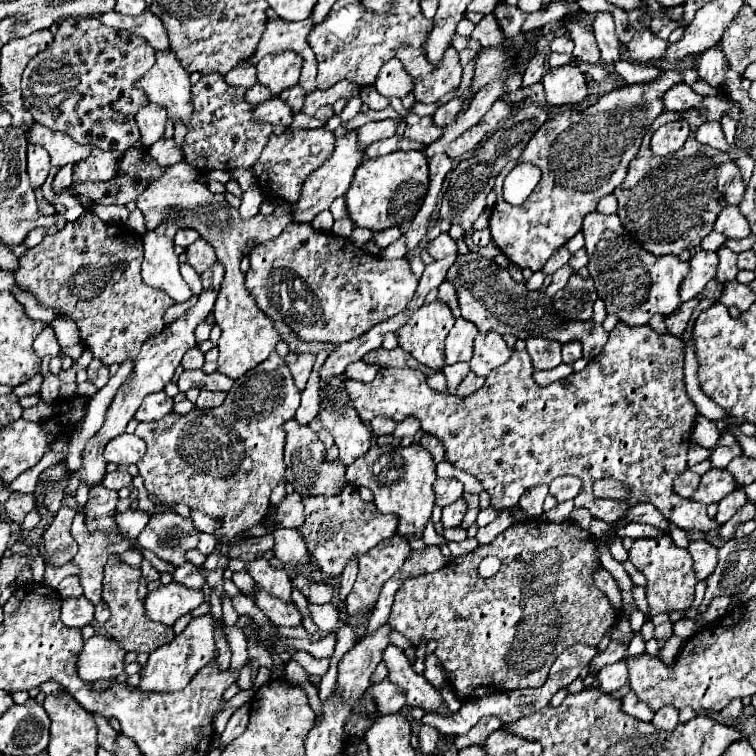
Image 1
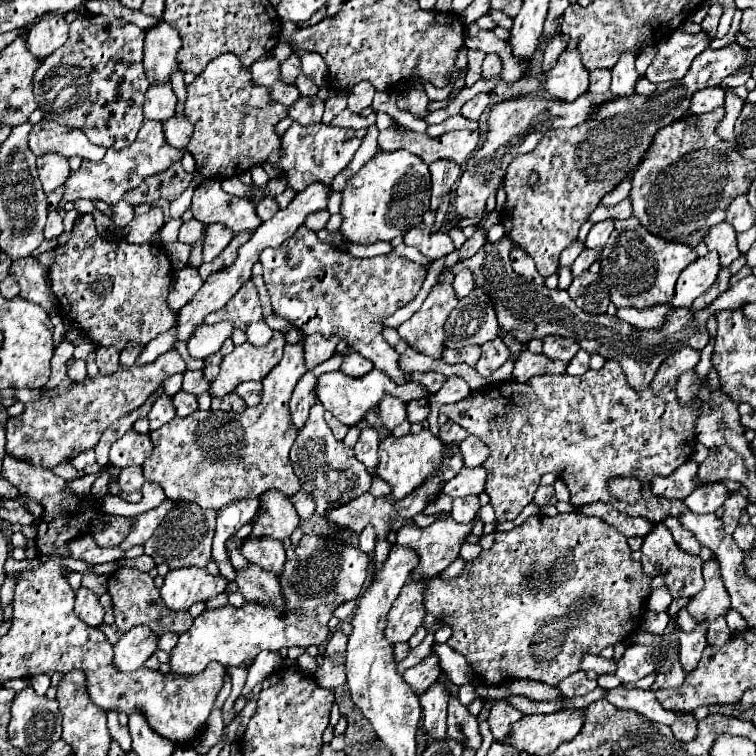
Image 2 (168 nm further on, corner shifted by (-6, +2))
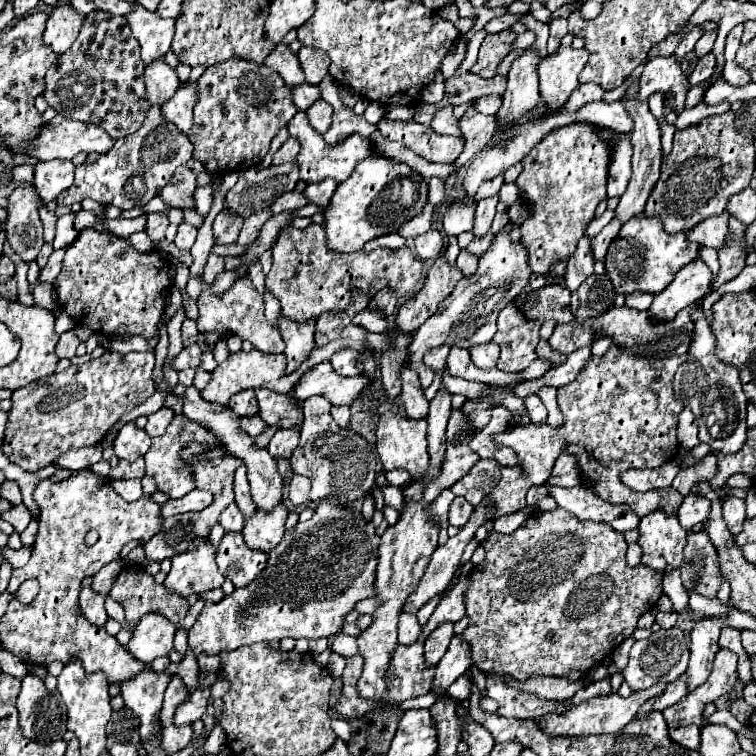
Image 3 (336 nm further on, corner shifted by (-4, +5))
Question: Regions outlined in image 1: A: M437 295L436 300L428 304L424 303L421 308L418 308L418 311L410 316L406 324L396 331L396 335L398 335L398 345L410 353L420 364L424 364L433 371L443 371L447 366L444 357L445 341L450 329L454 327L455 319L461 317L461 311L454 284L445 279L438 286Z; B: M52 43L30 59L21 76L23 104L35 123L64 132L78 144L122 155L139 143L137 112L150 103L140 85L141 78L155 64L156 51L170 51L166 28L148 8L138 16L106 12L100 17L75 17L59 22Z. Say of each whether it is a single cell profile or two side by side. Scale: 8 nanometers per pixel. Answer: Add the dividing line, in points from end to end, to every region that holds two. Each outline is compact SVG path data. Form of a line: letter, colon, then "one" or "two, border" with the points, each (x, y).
A: two, border (437, 299), (447, 305), (454, 319)
B: two, border (99, 17), (104, 24), (110, 27), (125, 29), (139, 35), (155, 51)

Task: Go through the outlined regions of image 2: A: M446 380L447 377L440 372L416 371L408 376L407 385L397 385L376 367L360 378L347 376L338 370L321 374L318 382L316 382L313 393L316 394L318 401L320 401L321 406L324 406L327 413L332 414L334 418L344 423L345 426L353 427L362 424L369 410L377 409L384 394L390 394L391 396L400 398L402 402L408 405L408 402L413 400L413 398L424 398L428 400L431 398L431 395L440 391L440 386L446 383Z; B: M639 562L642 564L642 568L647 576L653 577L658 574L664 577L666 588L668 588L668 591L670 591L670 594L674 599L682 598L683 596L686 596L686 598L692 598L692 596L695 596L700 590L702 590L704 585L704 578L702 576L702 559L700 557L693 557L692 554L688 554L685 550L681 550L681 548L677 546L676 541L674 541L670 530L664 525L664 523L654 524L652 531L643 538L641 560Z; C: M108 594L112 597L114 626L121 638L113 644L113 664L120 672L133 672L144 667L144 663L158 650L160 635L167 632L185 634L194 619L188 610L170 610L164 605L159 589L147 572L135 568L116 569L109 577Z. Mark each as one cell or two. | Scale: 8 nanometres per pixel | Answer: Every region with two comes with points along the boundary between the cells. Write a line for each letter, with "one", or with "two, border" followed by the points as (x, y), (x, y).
A: two, border (408, 378), (415, 383), (419, 383), (430, 395)
B: one
C: two, border (121, 635), (138, 624), (149, 626), (159, 635)

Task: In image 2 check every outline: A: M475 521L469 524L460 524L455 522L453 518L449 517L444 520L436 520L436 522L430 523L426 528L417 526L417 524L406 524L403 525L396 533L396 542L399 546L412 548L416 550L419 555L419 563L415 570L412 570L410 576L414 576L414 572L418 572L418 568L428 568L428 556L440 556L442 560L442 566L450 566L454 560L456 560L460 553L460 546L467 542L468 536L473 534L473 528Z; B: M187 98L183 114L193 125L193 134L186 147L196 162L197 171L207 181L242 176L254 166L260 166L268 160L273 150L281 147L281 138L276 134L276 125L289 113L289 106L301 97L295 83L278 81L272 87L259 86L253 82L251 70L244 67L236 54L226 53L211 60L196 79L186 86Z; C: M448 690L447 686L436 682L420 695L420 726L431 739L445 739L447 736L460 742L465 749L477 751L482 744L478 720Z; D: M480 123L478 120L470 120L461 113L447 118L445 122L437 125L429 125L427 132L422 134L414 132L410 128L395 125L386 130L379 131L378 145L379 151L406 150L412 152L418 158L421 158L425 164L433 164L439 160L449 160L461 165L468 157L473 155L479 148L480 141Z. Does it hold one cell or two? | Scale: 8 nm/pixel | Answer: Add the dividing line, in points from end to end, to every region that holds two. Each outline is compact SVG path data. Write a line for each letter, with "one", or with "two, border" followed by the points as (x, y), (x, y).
A: one
B: two, border (271, 87), (270, 95), (276, 101), (288, 107)
C: two, border (451, 696), (447, 701), (446, 708), (447, 735)
D: two, border (478, 131), (469, 129), (453, 130), (436, 136), (430, 136), (426, 133)

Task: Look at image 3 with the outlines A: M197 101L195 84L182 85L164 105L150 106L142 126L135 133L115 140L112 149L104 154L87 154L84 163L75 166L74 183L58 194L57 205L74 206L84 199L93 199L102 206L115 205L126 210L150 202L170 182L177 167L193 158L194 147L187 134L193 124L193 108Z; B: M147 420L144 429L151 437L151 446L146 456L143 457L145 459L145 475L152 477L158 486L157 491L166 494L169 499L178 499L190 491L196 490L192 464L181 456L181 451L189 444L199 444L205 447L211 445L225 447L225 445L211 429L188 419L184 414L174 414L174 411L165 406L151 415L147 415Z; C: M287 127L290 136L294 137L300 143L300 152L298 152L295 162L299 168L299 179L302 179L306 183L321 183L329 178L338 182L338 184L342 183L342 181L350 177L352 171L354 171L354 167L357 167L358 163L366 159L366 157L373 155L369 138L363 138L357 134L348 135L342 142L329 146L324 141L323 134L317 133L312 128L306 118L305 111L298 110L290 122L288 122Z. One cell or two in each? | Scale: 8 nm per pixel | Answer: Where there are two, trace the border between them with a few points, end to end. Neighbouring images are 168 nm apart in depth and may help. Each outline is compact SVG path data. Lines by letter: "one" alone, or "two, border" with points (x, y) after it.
A: two, border (161, 106), (161, 114), (186, 134)
B: two, border (175, 414), (165, 431), (151, 438)
C: one

